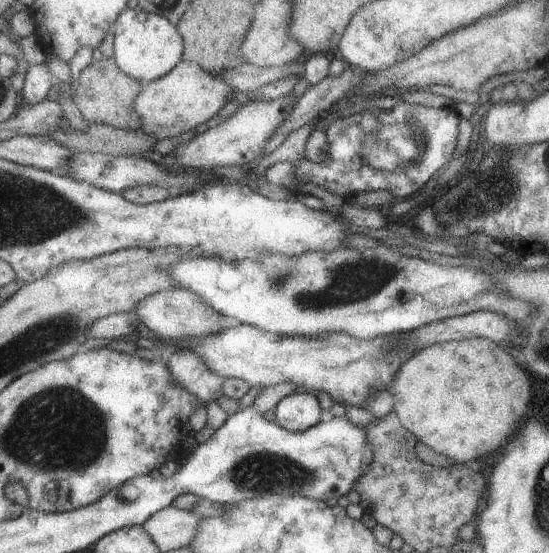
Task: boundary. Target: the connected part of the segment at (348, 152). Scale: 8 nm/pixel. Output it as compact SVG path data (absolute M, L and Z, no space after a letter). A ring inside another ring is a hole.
M399 100L391 109L375 108L338 118L326 130L330 160L294 162L300 182L314 182L347 202L361 192L386 190L399 200L416 196L456 152L460 119L453 107L427 108Z

